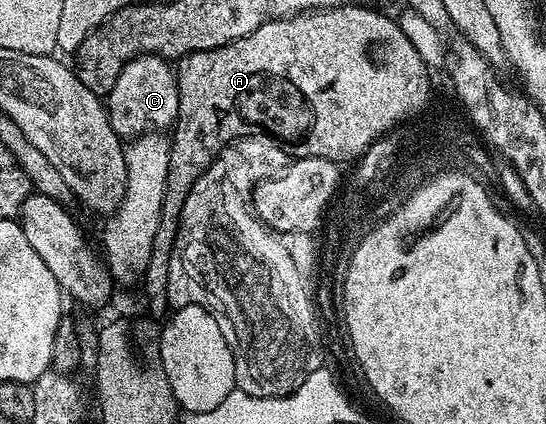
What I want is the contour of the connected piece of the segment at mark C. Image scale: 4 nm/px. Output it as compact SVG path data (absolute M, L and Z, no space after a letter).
M140 55L121 70L105 101L112 128L122 139L168 130L177 120L179 99L172 66L161 56Z

